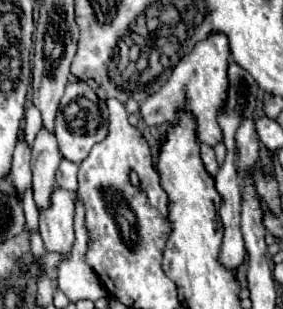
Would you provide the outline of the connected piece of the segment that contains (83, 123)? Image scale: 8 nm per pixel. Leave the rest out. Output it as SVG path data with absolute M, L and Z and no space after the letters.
M85 81L69 83L55 117L55 135L59 139L61 155L79 165L89 155L91 147L97 141L105 139L105 133L107 133L107 119L99 109L99 97L95 95L95 91Z

